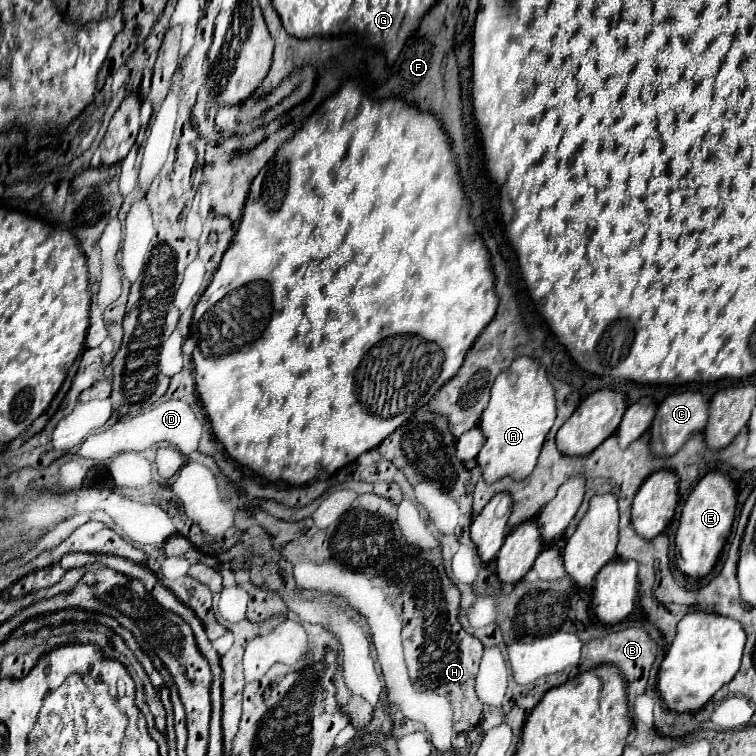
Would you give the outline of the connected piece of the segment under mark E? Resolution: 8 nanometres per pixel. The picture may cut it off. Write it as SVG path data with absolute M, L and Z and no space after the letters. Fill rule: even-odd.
M708 472L688 494L676 532L676 566L692 578L706 576L718 560L734 522L734 482L722 472Z

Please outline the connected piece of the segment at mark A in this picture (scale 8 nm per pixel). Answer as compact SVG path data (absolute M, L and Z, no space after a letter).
M530 356L514 358L514 362L496 376L488 406L480 418L480 430L484 432L486 442L476 458L486 482L496 482L504 476L520 480L534 470L540 448L556 418L554 394L556 392L546 376L546 368L540 360Z

